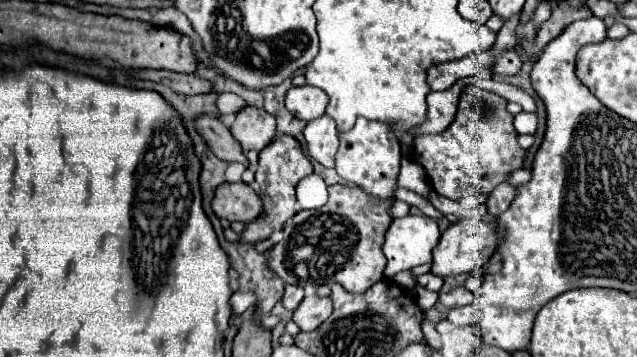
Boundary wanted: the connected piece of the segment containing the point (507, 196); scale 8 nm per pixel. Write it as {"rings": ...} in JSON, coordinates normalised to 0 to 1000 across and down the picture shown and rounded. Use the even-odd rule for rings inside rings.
{"rings":[[[788,513],[785,524],[779,524],[772,541],[769,541],[769,557],[766,557],[766,597],[772,608],[782,608],[788,602],[791,585],[801,580],[801,569],[807,563],[810,552],[810,524],[801,518],[801,513]]]}

